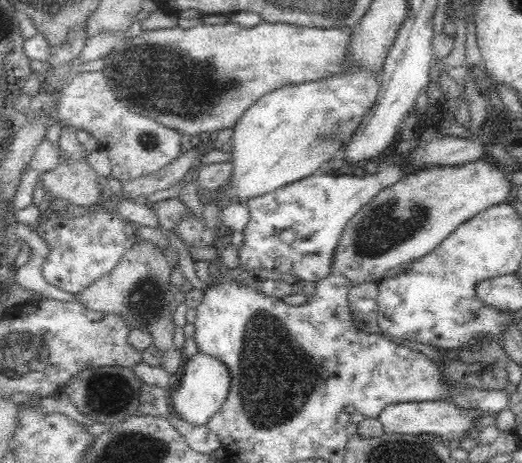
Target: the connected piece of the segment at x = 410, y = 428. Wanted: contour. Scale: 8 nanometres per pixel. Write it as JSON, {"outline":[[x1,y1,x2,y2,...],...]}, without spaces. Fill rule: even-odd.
{"outline":[[444,399,390,404,376,416,386,433,424,434,426,432,426,434,436,434,436,436,448,438,448,440,460,438,469,430,474,429,476,418,480,418,480,416,474,416,470,409,460,409,454,403,444,401]]}

